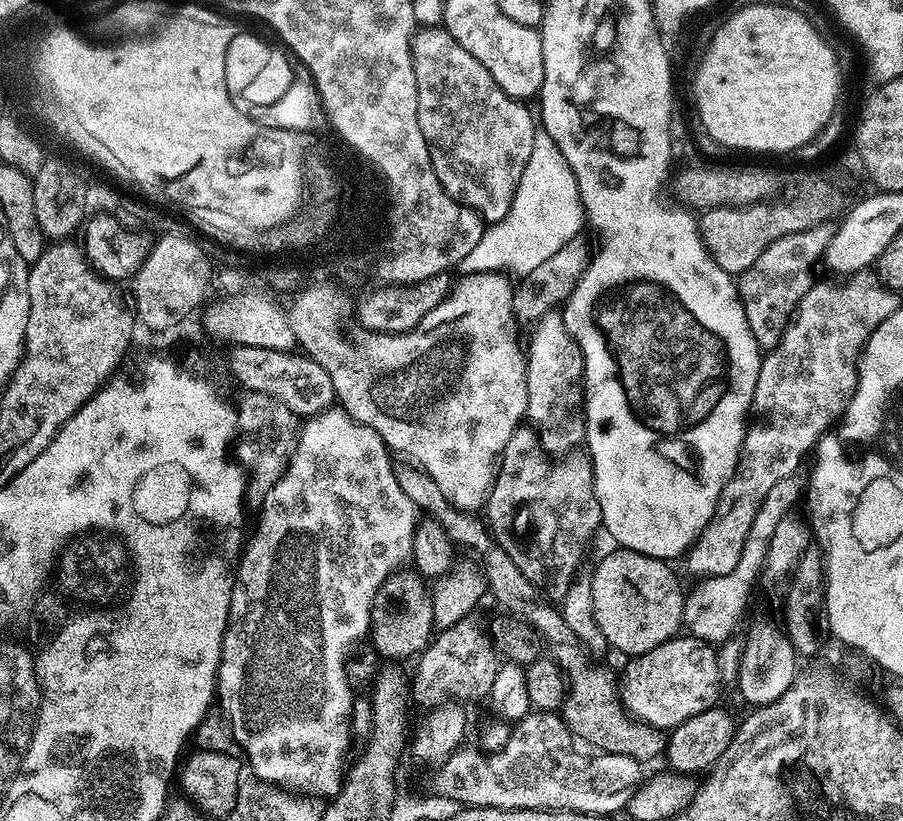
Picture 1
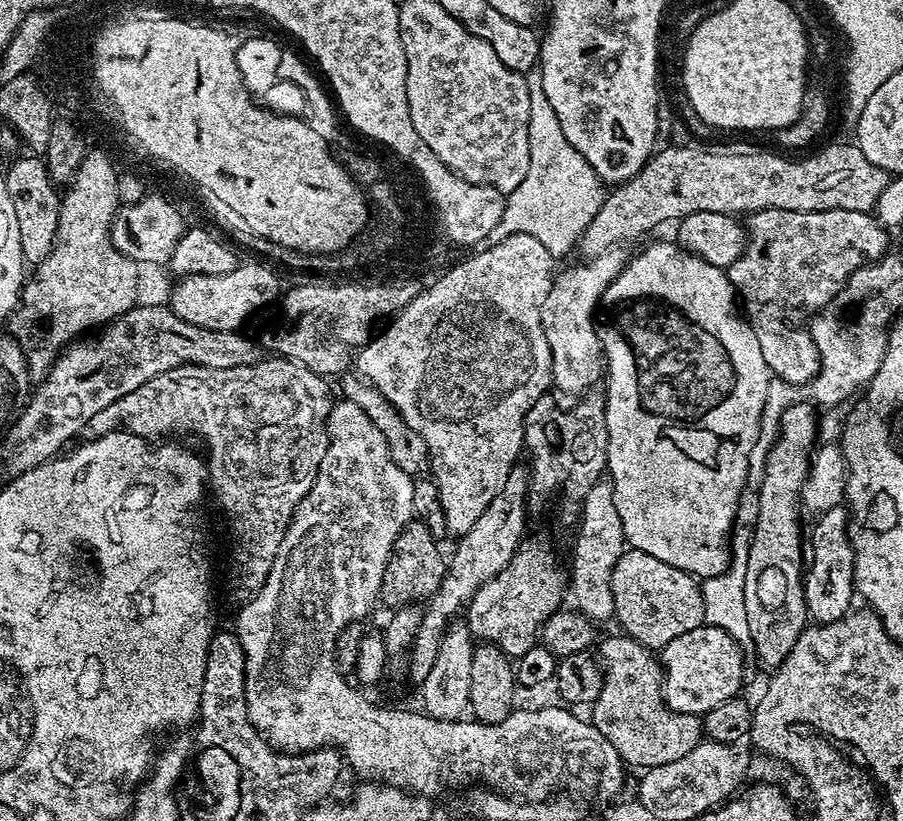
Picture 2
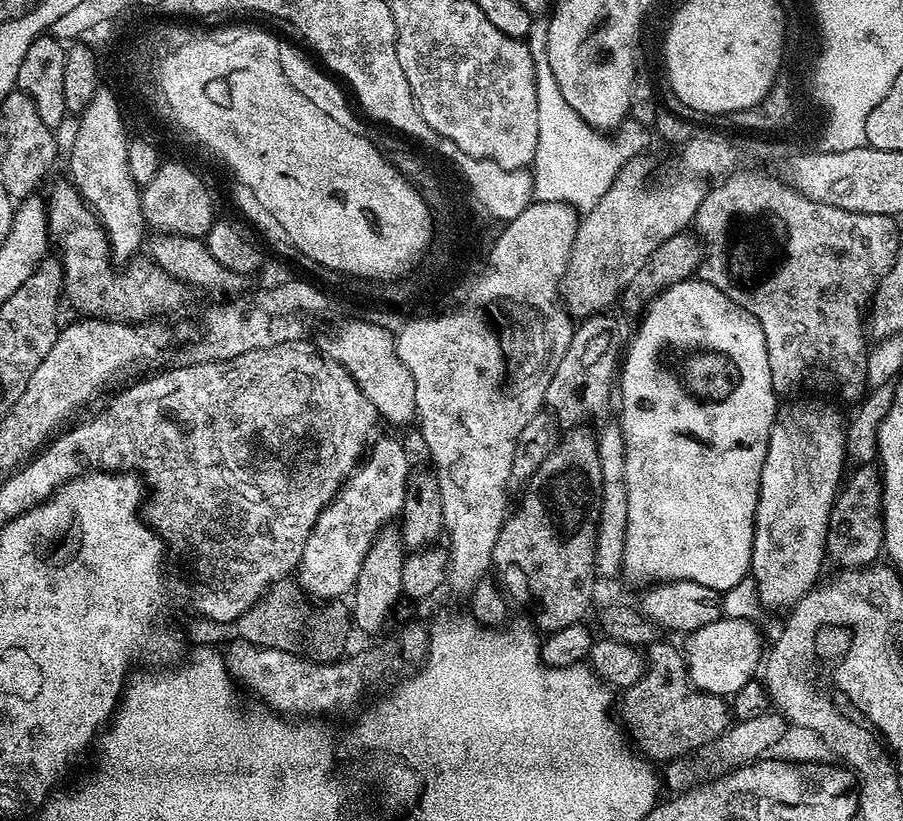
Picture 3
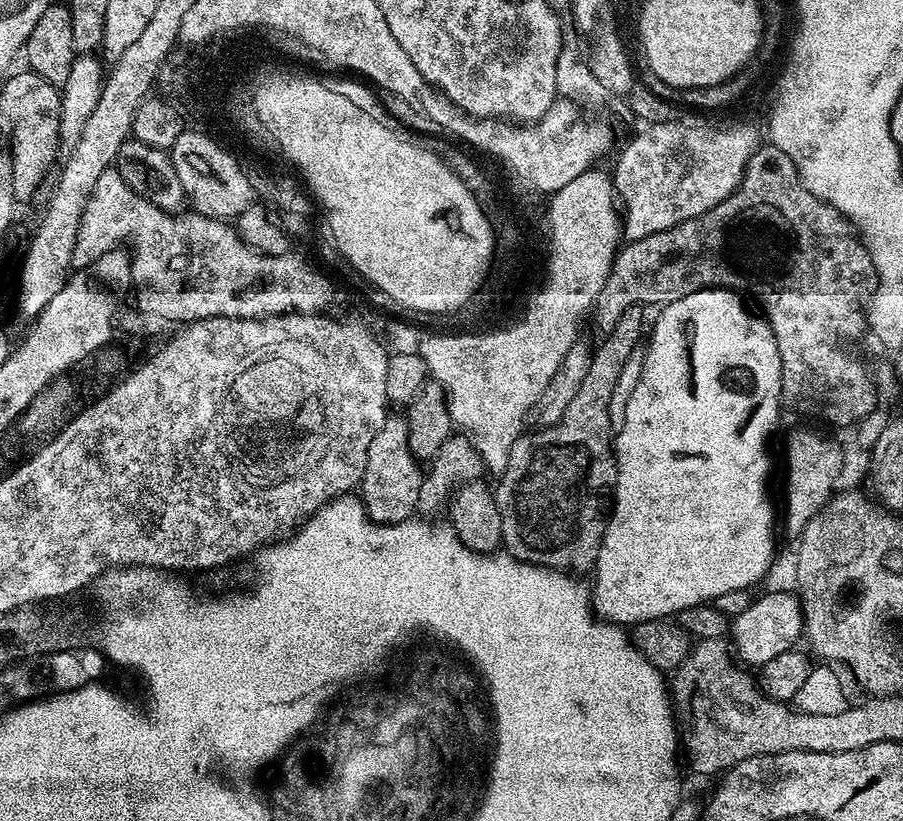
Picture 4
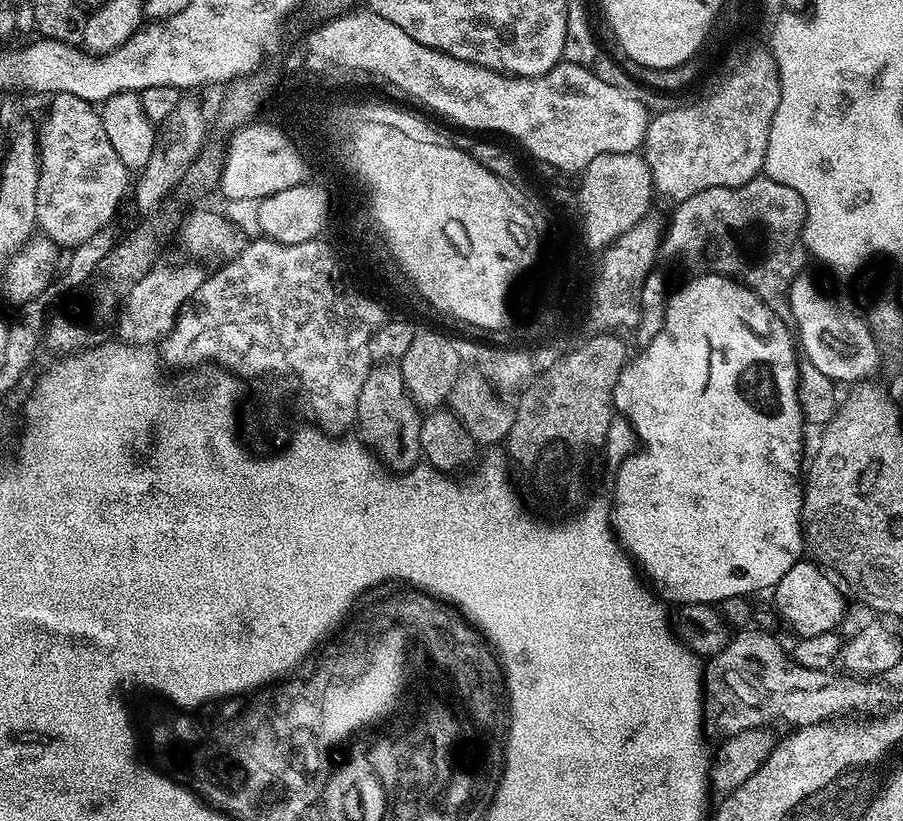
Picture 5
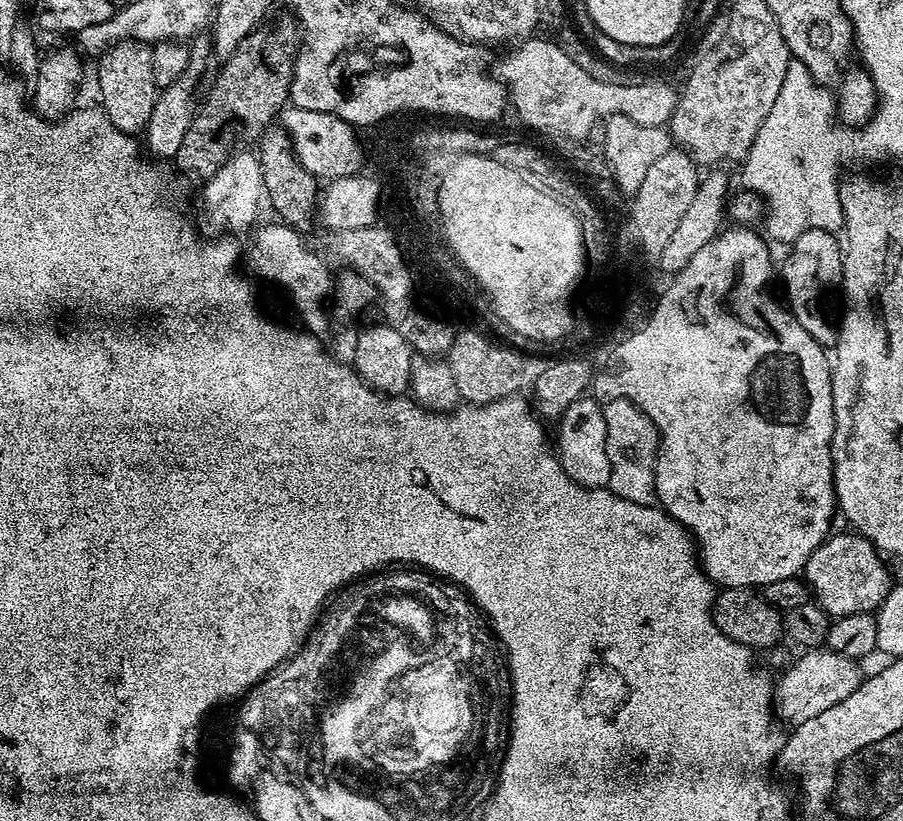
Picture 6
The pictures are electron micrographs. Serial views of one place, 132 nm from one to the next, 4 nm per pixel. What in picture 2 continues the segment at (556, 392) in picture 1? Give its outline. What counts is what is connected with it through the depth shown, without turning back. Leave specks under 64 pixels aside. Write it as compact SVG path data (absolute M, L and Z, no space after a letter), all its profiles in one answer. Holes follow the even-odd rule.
M623 247L612 248L606 254L585 259L584 264L576 264L565 272L555 273L550 294L542 302L542 330L546 330L546 340L550 342L552 355L552 384L564 392L583 394L591 389L602 376L602 336L596 332L592 315L596 307L601 307L604 292L614 278L626 267Z

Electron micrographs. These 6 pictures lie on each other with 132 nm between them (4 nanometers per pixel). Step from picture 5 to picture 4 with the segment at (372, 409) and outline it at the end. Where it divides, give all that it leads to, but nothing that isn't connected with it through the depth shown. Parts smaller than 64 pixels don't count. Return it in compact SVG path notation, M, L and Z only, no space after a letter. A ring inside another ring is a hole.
M389 415L374 434L370 450L366 450L366 470L358 485L359 499L364 501L364 511L376 524L397 524L409 519L420 503L420 484L424 481L421 461L408 445L407 419Z

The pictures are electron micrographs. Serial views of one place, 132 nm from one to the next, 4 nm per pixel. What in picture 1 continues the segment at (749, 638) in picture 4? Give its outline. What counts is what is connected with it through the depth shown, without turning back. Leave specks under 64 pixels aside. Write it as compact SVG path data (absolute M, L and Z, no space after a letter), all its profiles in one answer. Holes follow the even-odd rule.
M680 634L649 653L633 656L627 661L624 677L618 680L620 701L629 716L652 728L671 730L686 718L717 707L722 681L717 649L689 634Z

